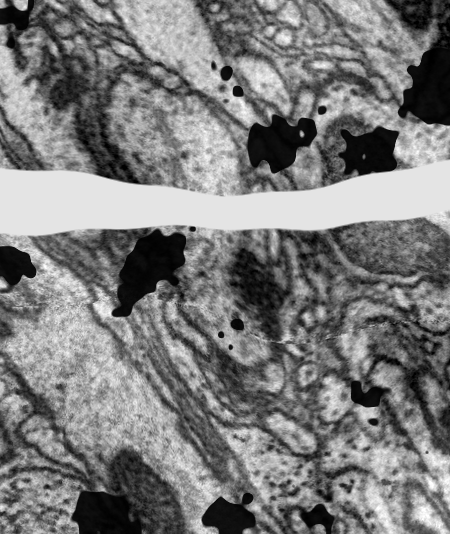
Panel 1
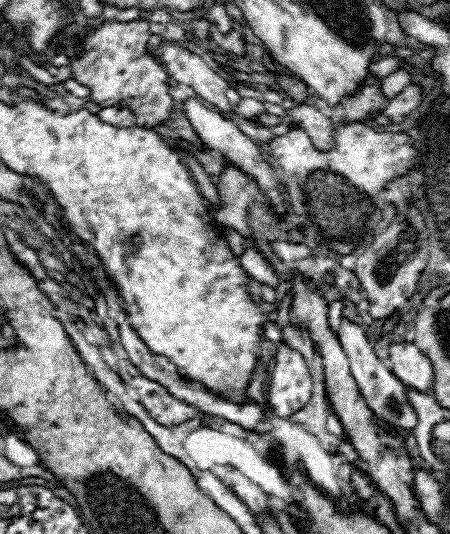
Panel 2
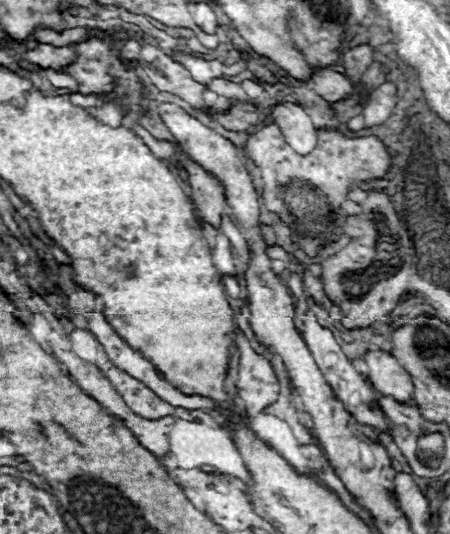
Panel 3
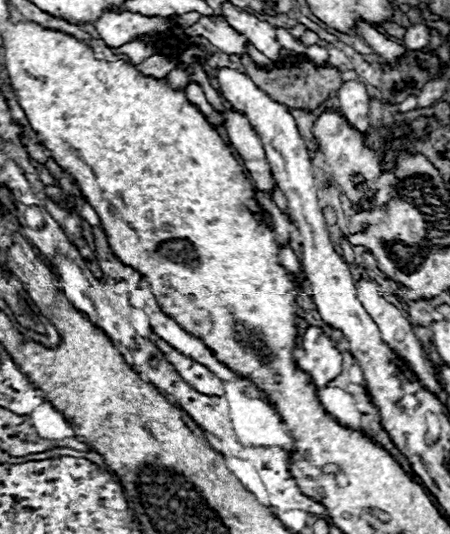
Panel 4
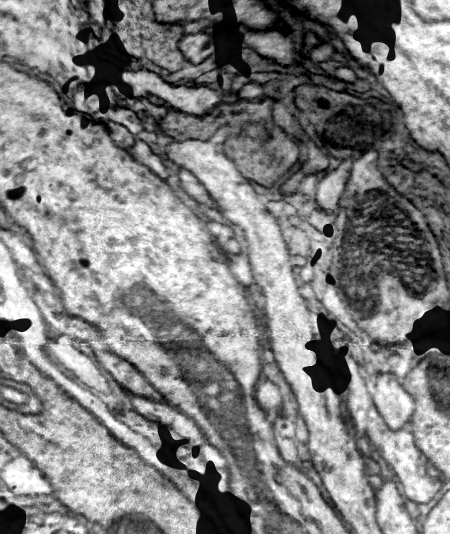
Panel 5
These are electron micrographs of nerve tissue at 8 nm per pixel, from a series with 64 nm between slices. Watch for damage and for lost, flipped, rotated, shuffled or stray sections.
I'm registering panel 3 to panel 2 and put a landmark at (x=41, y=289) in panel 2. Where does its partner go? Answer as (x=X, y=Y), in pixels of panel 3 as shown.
(x=12, y=292)

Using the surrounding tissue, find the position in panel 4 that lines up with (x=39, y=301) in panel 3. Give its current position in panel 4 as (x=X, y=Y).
(x=89, y=276)

